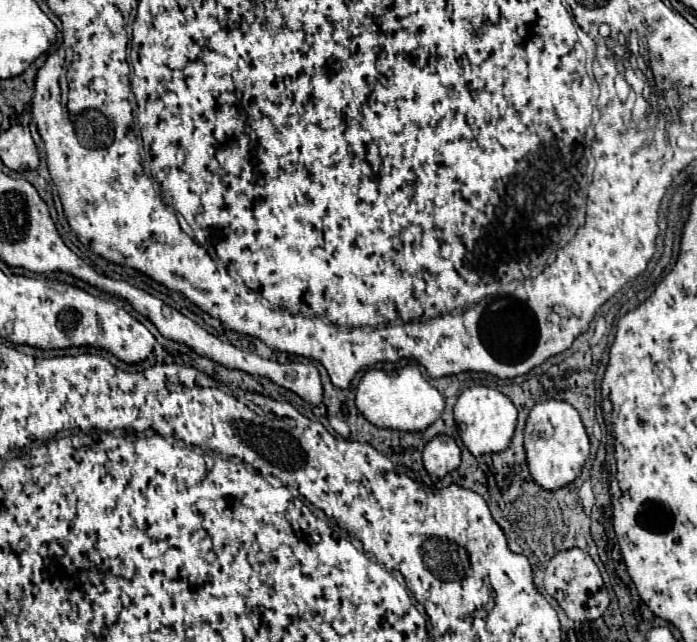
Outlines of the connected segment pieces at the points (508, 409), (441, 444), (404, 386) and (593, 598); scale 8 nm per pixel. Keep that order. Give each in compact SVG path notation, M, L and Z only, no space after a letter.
M472 386L464 390L458 396L458 402L454 406L454 420L458 424L460 438L464 446L474 454L490 454L490 452L502 452L508 448L514 428L516 428L516 408L508 396L502 392L488 388L488 386Z
M440 434L434 436L422 452L424 468L430 476L444 478L448 472L456 470L460 466L460 448L452 436Z
M406 366L394 374L386 374L384 370L368 370L358 384L356 406L360 414L374 426L420 432L440 418L444 410L444 398L432 384L422 378L416 366Z
M572 548L566 552L558 552L546 566L544 574L544 588L546 592L560 604L570 620L586 622L600 618L610 604L610 597L604 587L604 580L600 576L598 566L594 560L580 548Z

